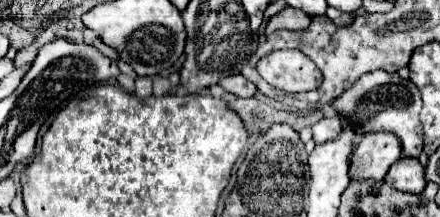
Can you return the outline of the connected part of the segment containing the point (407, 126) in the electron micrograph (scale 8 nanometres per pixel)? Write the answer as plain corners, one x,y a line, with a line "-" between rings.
374,70
356,80
352,88
348,88
340,98
334,98
330,104
342,120
352,126
356,134
368,132
390,132
400,138
402,144
402,158
416,158
422,152
422,98
416,84
408,78
400,78
396,72

